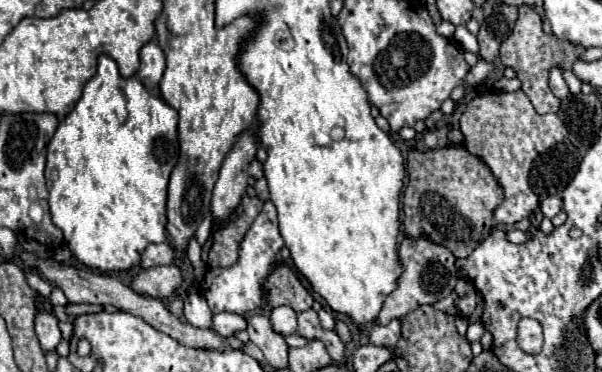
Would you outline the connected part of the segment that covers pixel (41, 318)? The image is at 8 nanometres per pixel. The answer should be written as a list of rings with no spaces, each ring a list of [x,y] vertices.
[[[44,304],[36,316],[36,334],[44,352],[54,352],[60,342],[60,328],[56,316],[50,312],[50,304]]]

